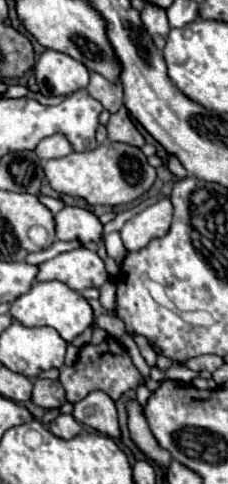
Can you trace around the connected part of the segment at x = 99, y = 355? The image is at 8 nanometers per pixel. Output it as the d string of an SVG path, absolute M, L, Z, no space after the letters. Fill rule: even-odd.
M108 337L100 345L84 345L72 367L66 367L66 365L60 367L60 379L58 381L62 383L62 387L66 391L66 399L72 403L78 403L90 391L96 391L96 389L102 389L112 399L118 399L124 391L136 389L138 383L142 383L142 377L140 377L138 369L134 367L128 351L116 339Z

